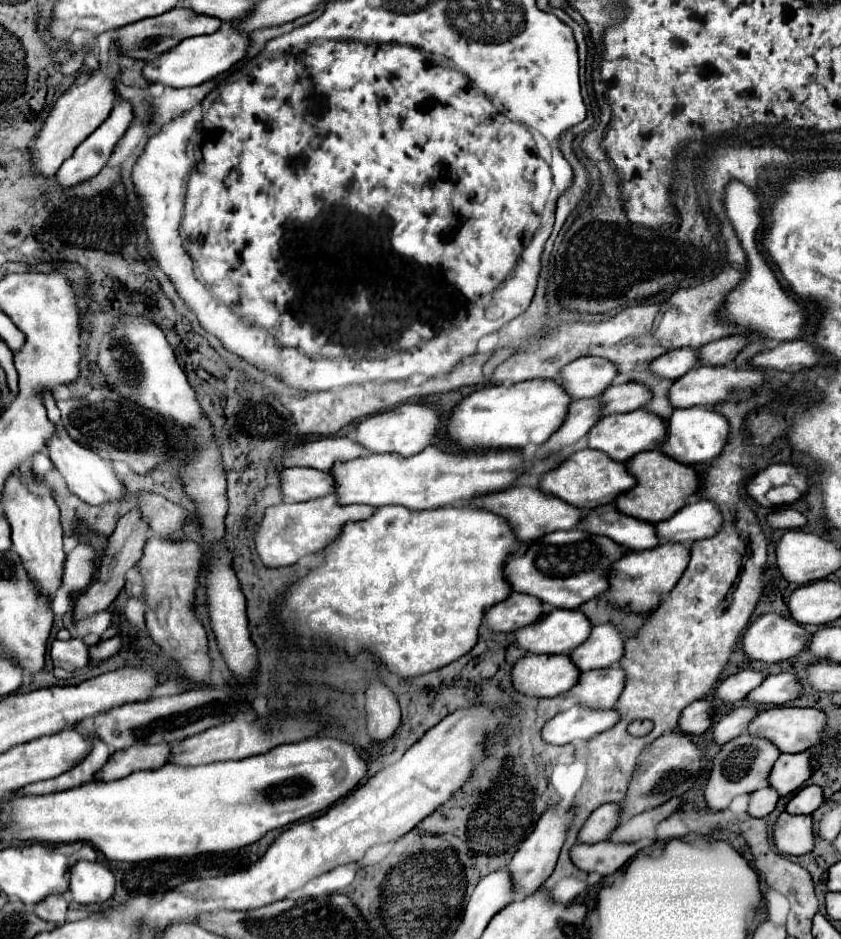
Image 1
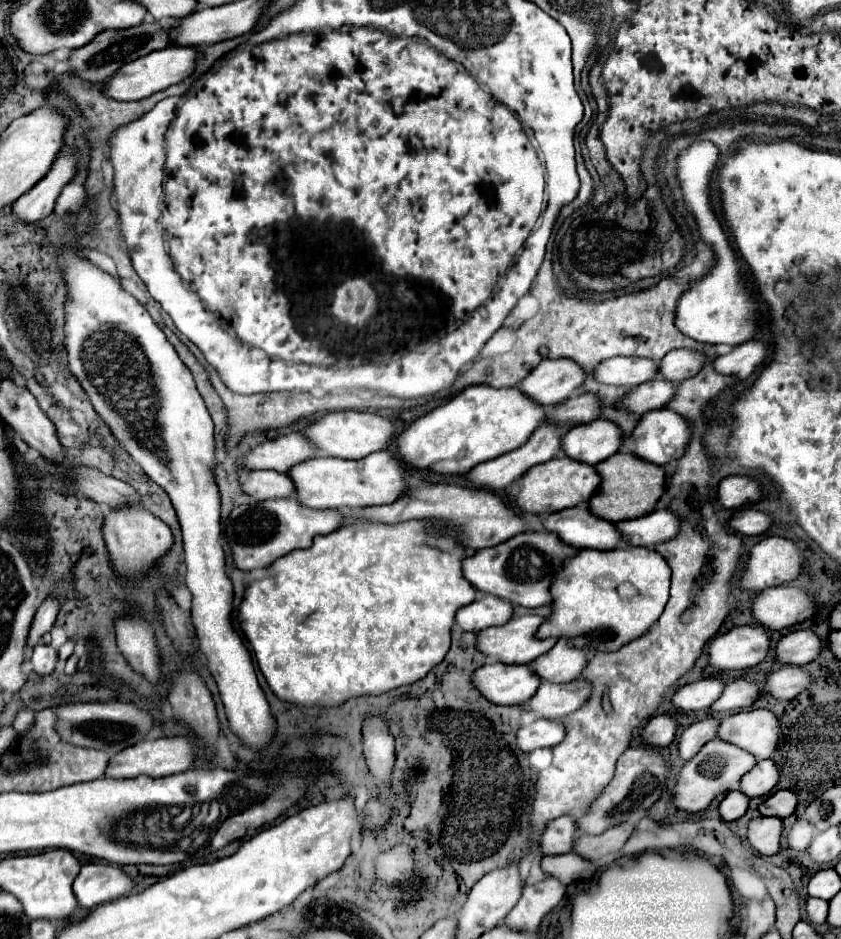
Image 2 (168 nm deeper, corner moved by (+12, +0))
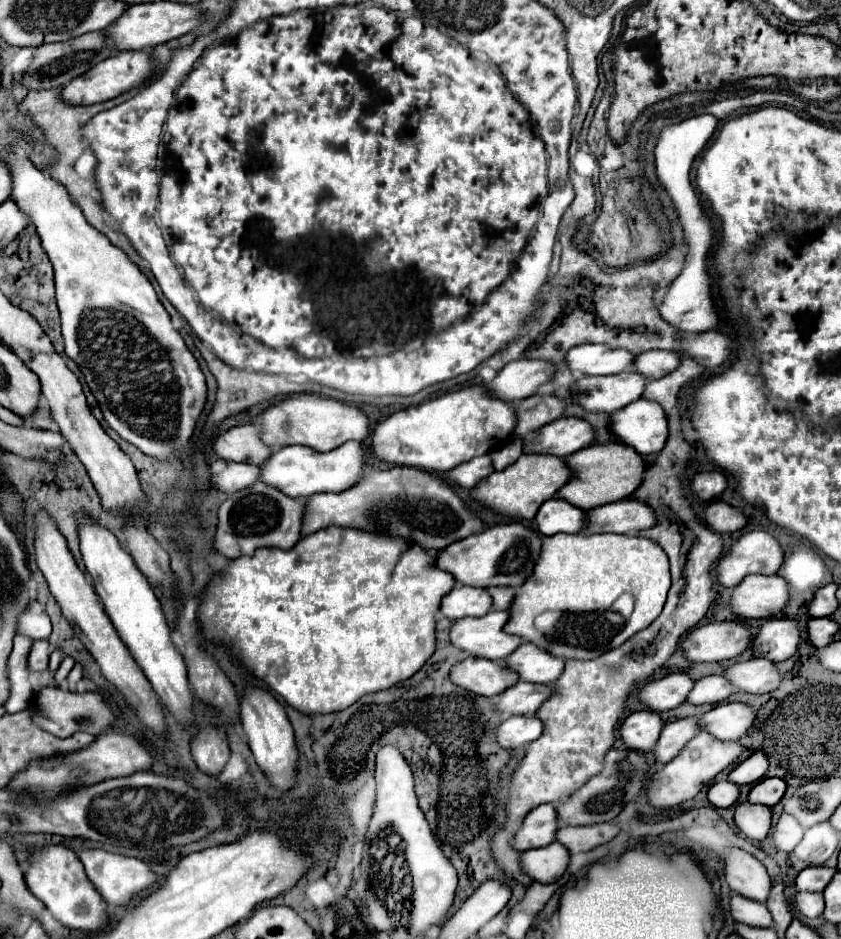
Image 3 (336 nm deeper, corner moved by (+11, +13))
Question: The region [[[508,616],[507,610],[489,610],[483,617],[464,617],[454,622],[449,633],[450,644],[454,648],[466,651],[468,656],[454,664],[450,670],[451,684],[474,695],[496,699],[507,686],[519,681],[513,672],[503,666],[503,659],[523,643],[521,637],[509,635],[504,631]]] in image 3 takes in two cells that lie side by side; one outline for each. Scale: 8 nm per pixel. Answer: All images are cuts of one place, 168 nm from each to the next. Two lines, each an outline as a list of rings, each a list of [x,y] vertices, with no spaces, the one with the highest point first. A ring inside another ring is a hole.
[[[489,610],[483,617],[464,617],[451,626],[449,638],[454,648],[466,651],[468,656],[481,657],[490,661],[503,662],[518,646],[523,643],[521,637],[509,635],[503,629],[509,613],[507,610]]]
[[[471,656],[454,664],[449,679],[451,684],[469,693],[493,699],[507,686],[519,681],[513,672],[503,666],[503,662]]]

